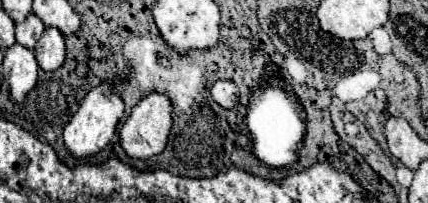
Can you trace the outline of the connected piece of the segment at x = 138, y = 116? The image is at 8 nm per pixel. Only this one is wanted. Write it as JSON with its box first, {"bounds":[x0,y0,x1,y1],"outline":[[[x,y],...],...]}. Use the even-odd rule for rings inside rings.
{"bounds":[121,92,173,160],"outline":[[[151,92],[145,98],[141,98],[139,104],[133,106],[129,120],[121,128],[121,146],[125,148],[125,152],[131,158],[147,160],[147,158],[163,152],[163,148],[167,146],[171,126],[173,126],[173,104],[171,104],[171,100],[165,94]]]}

